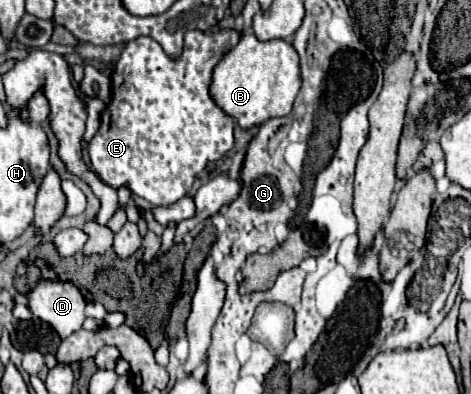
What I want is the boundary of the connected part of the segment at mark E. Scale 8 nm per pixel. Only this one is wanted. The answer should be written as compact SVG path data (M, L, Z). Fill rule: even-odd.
M235 29L187 31L179 59L169 59L151 37L129 41L111 73L111 101L101 113L101 125L89 141L89 159L103 183L113 189L127 187L131 193L153 205L171 205L187 193L207 163L221 159L233 147L233 119L227 117L209 97L209 83L215 65L237 45L241 33Z

